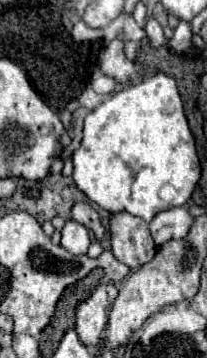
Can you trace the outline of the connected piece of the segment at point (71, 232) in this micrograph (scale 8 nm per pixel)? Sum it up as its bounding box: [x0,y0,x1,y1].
[61,220,91,254]

